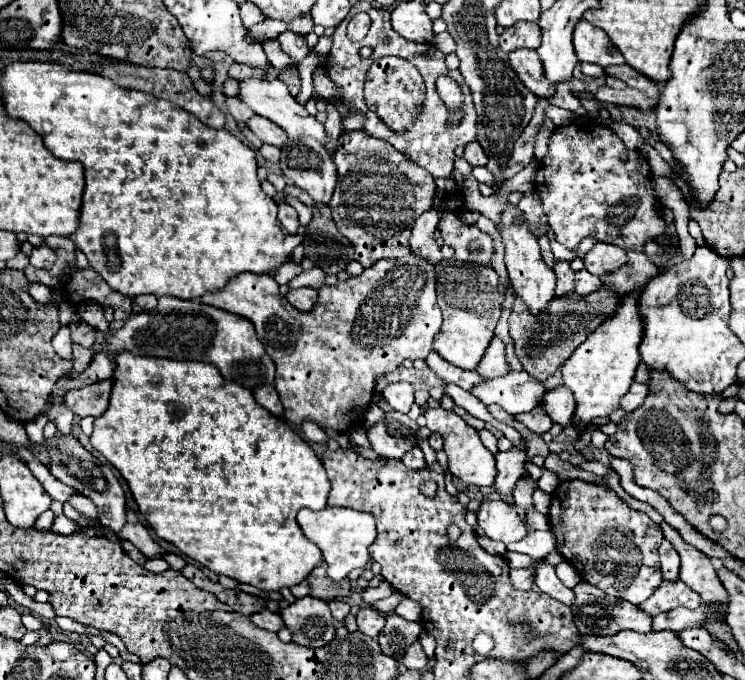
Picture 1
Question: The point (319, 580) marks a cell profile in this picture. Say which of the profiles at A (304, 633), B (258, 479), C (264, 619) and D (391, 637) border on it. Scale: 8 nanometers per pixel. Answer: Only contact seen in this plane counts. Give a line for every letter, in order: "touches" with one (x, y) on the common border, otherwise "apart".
A: touches (317, 598)
B: touches (312, 568)
C: apart
D: apart

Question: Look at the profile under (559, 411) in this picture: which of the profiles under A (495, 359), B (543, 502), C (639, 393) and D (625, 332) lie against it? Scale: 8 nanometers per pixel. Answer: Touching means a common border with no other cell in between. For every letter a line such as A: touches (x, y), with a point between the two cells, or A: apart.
A: apart
B: apart
C: apart
D: touches (574, 402)

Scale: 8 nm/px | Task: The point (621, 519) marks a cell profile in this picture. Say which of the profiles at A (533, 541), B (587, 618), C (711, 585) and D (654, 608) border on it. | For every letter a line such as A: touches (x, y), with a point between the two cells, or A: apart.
A: touches (554, 538)
B: touches (610, 594)
C: touches (662, 532)
D: touches (652, 594)

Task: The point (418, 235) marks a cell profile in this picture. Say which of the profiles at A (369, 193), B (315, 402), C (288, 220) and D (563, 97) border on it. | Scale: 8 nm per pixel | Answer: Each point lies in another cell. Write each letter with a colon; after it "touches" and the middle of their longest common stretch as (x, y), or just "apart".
A: touches (413, 225)
B: touches (422, 257)
C: apart
D: apart

